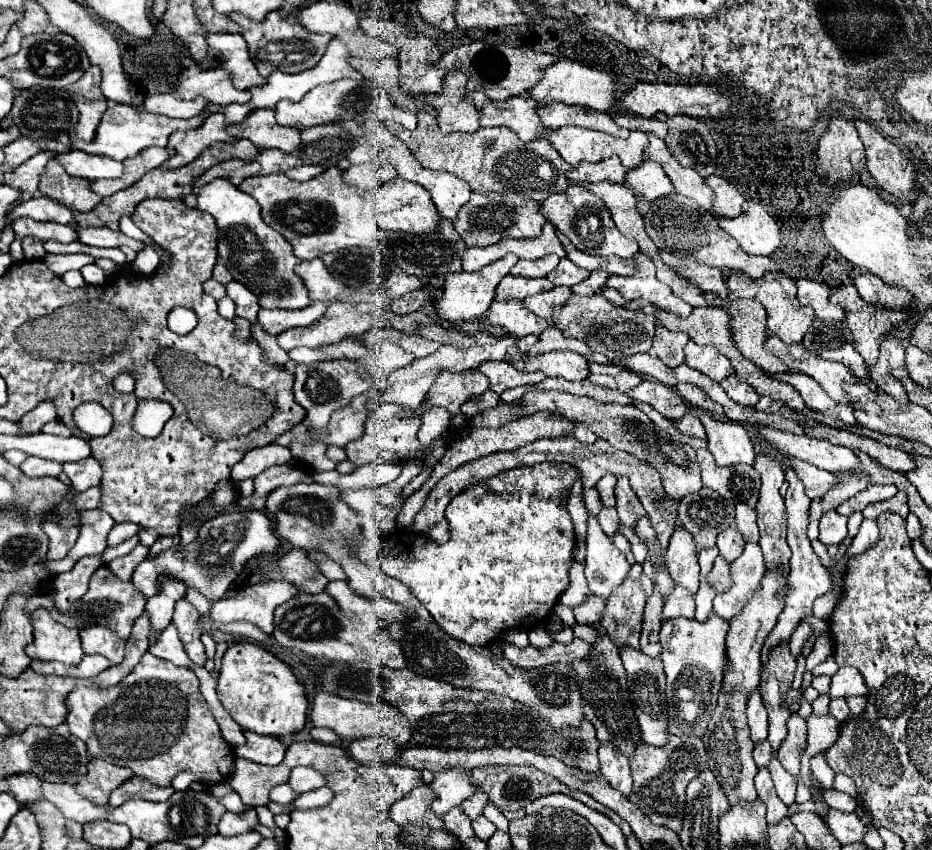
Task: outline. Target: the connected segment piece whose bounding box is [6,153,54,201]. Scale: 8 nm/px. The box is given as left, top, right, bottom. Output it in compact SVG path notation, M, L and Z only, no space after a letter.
M54 153L34 155L32 159L28 159L18 169L14 169L12 173L6 175L8 177L8 185L22 191L20 201L26 201L26 199L34 197L34 193L38 191L38 183L40 183L40 175L38 173L44 171L44 165L50 161L50 157L54 157Z

